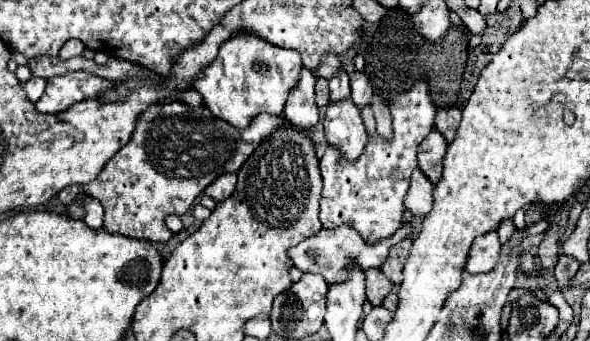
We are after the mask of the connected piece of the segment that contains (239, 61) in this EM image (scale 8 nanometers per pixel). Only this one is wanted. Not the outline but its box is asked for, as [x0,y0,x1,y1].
[193,31,303,129]

